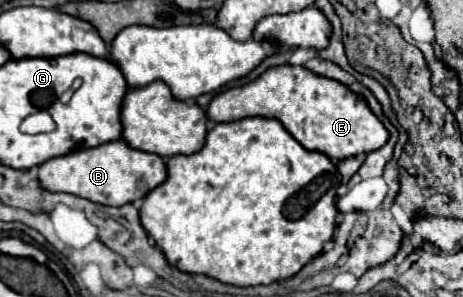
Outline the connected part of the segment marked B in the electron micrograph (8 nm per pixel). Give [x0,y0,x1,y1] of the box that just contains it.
[39,140,167,206]

